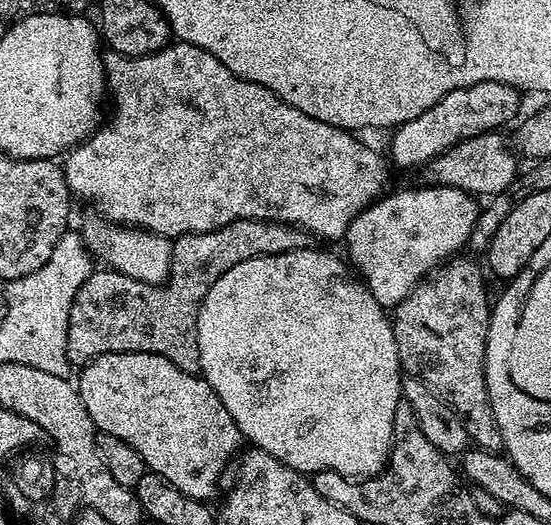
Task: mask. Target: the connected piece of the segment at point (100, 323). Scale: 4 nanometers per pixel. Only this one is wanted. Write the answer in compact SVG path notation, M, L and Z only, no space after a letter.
M235 221L221 229L205 233L183 233L172 241L172 269L168 280L162 285L151 285L135 281L107 267L93 271L78 291L70 309L66 355L73 366L83 367L102 355L111 353L153 353L162 355L187 373L200 373L200 352L198 351L198 315L210 287L218 283L218 274L224 269L238 267L246 259L269 257L279 253L293 253L299 249L311 249L314 238L298 225L284 225L281 221Z

